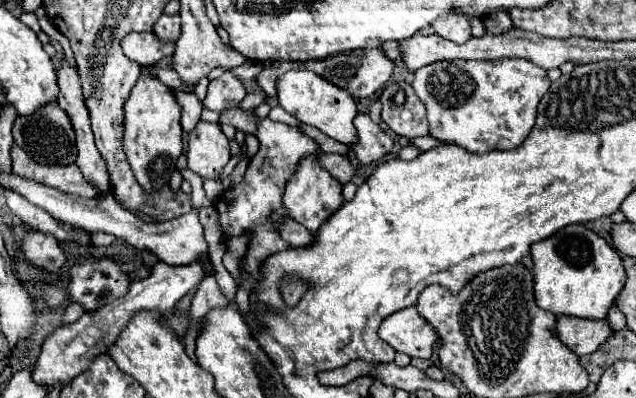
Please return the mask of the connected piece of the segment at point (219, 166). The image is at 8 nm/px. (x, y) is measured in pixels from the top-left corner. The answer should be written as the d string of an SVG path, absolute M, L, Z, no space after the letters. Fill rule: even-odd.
M198 122L188 138L188 168L200 178L220 180L224 166L230 160L228 138L222 134L220 124Z

